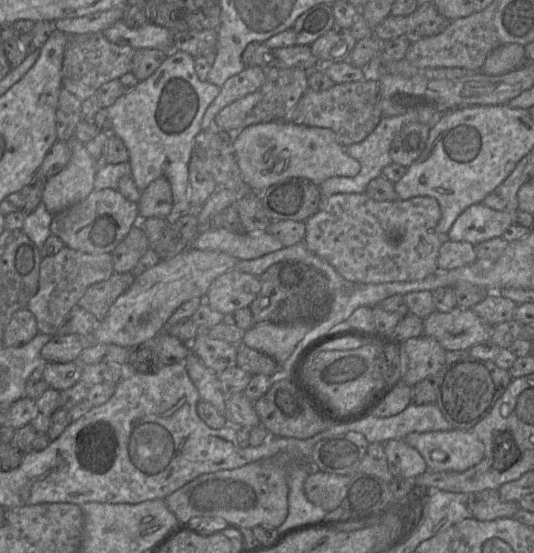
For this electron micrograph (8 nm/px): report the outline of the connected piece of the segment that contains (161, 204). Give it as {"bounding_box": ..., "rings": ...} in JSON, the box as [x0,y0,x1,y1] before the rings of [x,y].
{"bounding_box":[138,177,173,220],"rings":[[[165,177],[152,181],[141,191],[138,202],[140,220],[150,217],[166,218],[173,205],[172,190]]]}

